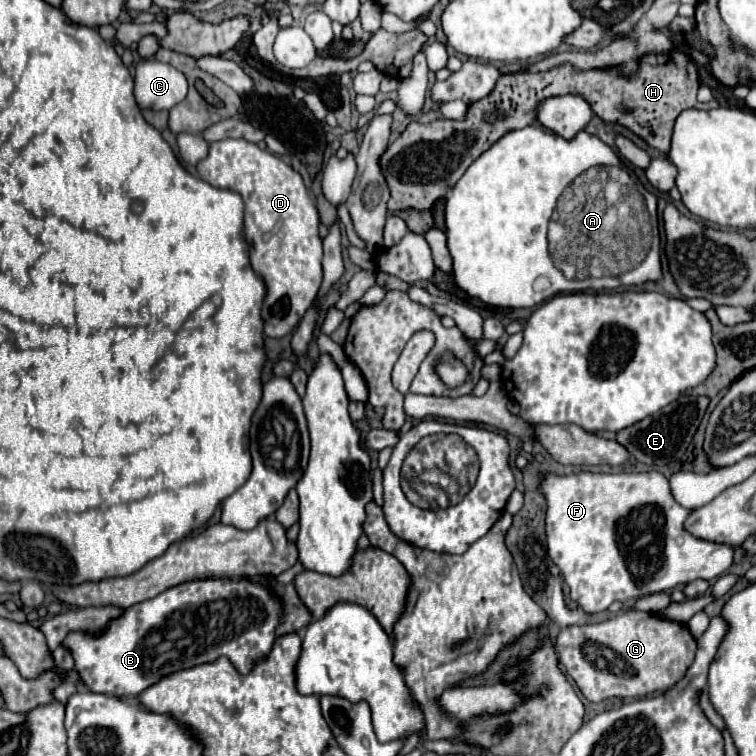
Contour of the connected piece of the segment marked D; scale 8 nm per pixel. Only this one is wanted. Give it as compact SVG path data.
M232 138L210 144L208 156L196 168L208 184L234 190L244 198L244 232L250 244L250 262L254 272L266 282L264 334L270 338L288 336L314 302L322 284L320 220L302 176L276 154L248 140Z

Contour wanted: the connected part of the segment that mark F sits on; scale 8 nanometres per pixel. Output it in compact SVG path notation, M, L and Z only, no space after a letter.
M580 472L562 478L548 474L542 484L542 492L548 500L548 556L560 568L566 584L570 586L570 598L588 614L606 612L608 606L616 600L626 602L630 598L642 598L656 592L670 592L672 588L684 586L698 578L714 580L722 576L722 572L726 572L734 562L732 546L698 540L682 528L690 510L684 510L672 498L668 480L660 472Z

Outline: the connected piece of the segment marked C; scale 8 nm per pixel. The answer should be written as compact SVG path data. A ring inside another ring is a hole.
M154 58L142 60L136 66L134 96L140 108L170 110L186 98L186 76L170 64L162 64Z

